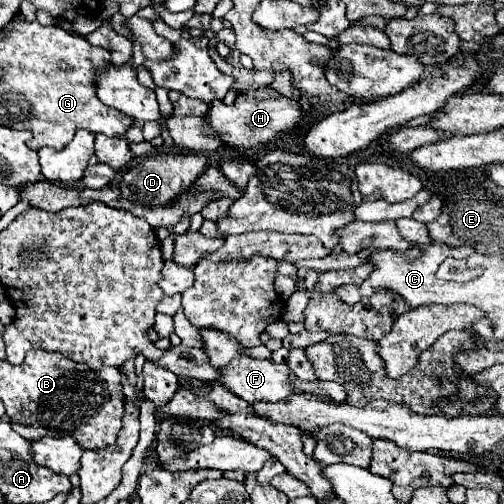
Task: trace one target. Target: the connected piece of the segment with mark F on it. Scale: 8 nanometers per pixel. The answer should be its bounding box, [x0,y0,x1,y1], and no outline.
[219,357,295,403]

